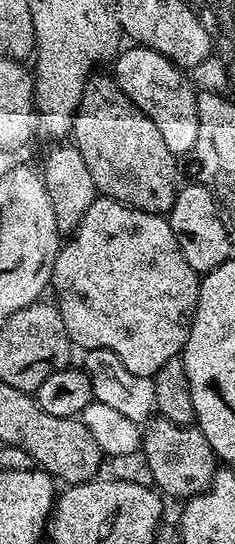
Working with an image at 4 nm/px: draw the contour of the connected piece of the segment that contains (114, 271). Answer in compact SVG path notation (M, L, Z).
M102 196L87 208L87 216L83 216L75 233L60 247L51 281L52 292L57 293L55 305L61 309L67 336L74 347L82 351L115 352L130 372L144 378L152 378L167 360L178 357L185 349L197 311L200 287L201 278L183 257L166 215L137 210Z

